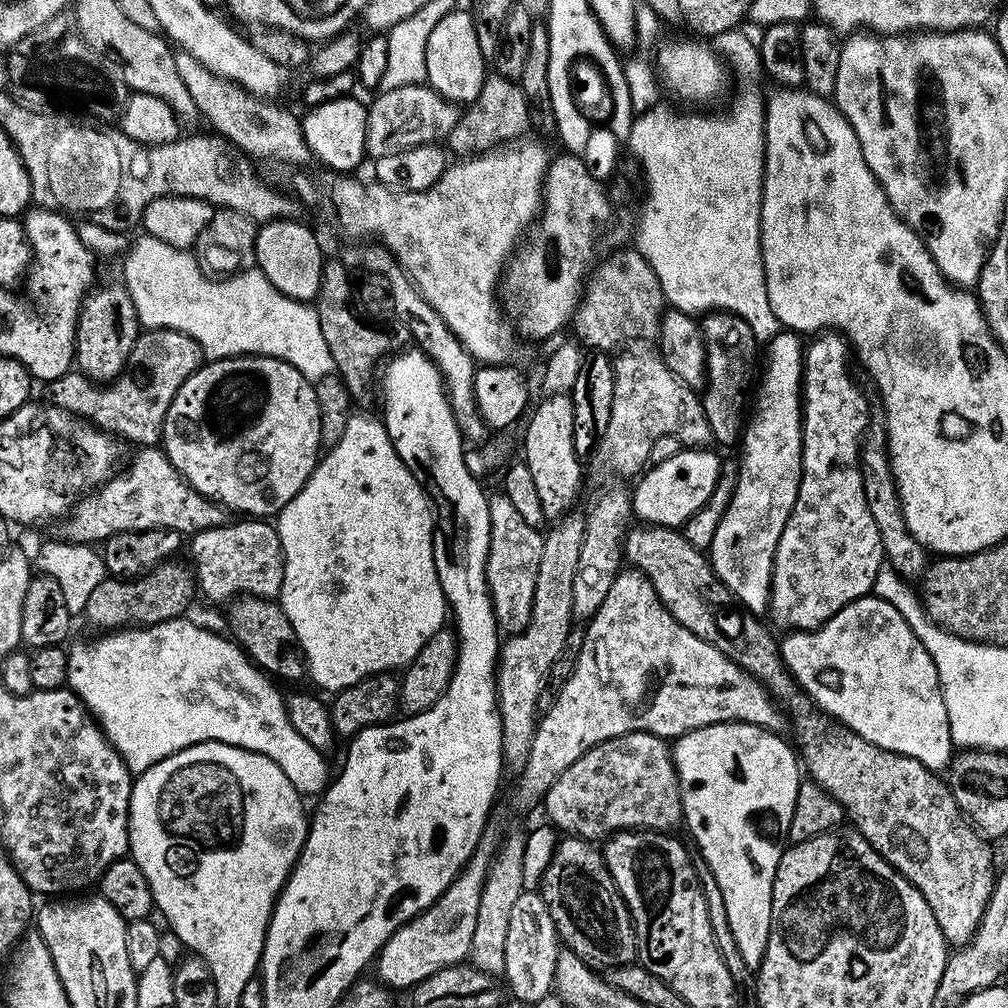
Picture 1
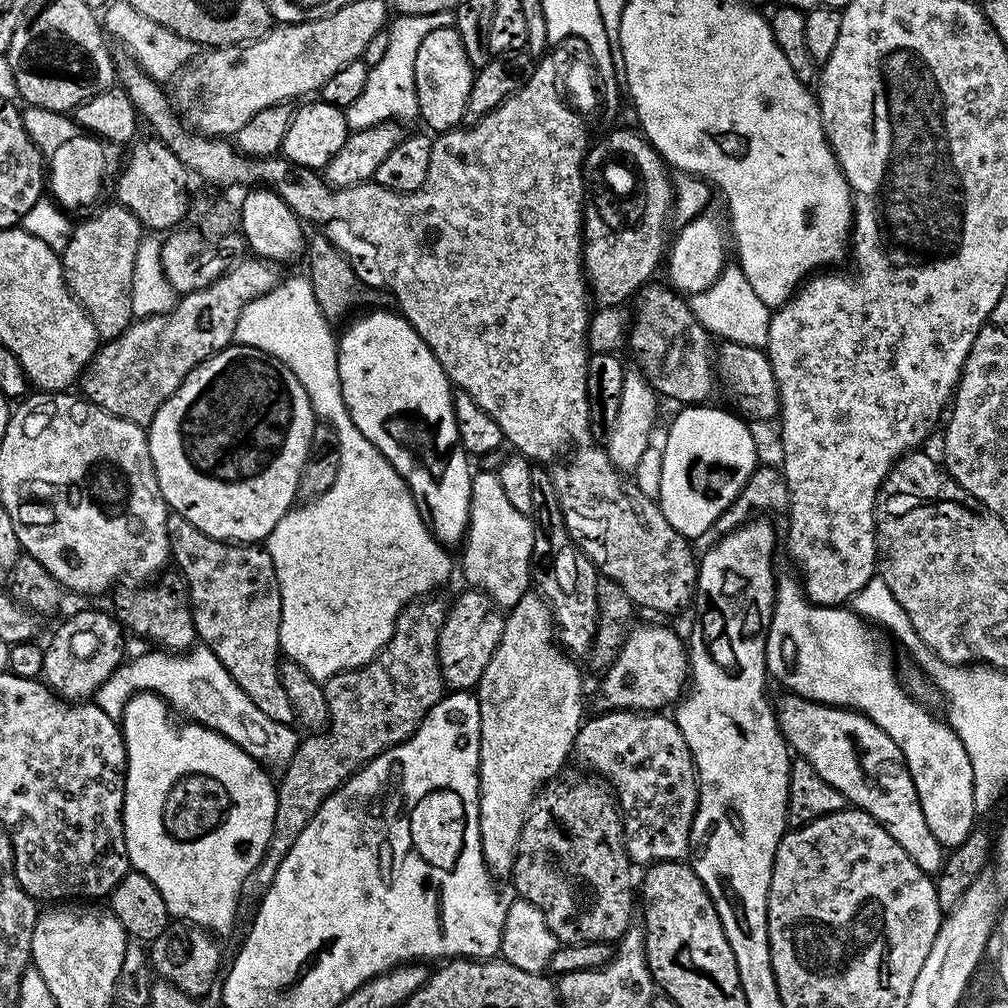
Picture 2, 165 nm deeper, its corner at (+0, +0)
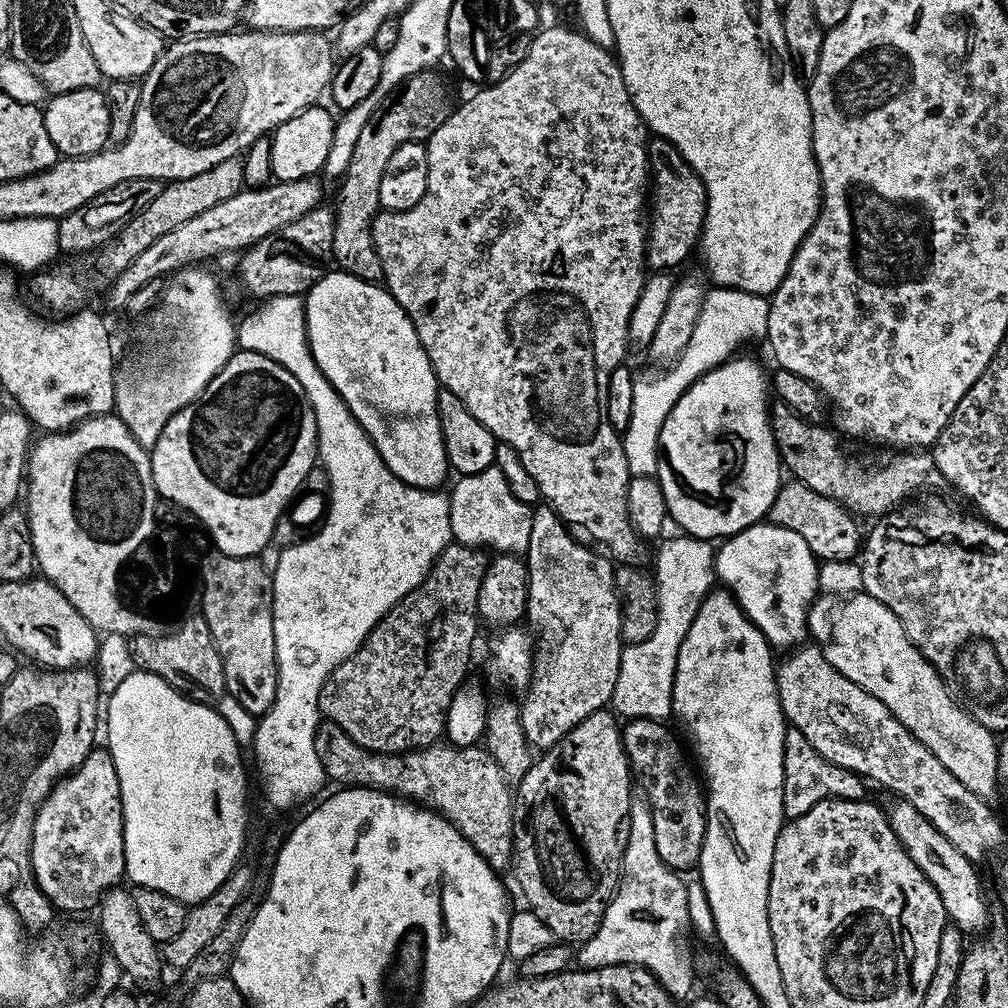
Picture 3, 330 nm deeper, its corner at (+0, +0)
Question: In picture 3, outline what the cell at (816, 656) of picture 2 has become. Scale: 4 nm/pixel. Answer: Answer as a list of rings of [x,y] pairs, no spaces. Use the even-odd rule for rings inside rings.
[[[771,522],[752,524],[746,530],[736,532],[715,549],[715,579],[735,596],[740,609],[748,615],[754,627],[767,638],[773,649],[792,650],[809,639],[808,609],[818,595],[820,583],[816,569],[816,555],[806,546],[806,538],[794,530],[786,530]]]

